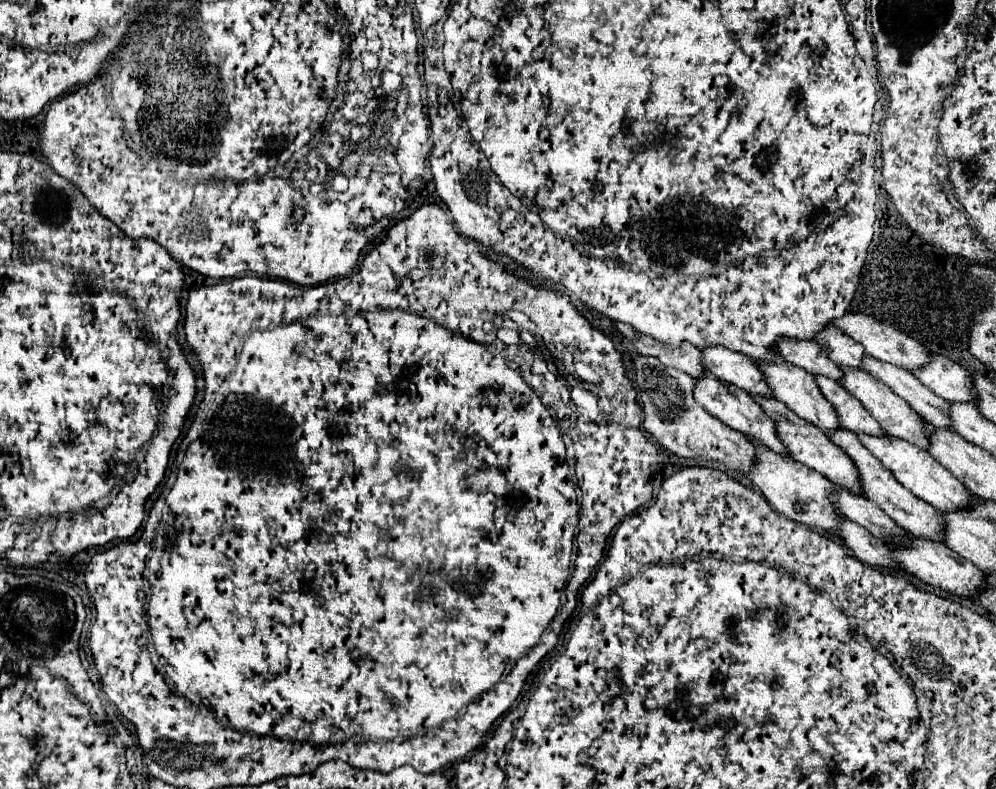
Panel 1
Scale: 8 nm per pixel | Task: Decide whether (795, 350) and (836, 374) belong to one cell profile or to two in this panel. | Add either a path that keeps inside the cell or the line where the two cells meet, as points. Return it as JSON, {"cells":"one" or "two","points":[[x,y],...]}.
{"cells":"one","points":[[828,368]]}

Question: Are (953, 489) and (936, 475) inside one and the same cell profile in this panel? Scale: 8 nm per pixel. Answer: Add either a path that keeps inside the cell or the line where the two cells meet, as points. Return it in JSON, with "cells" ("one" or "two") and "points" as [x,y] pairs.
{"cells":"one","points":[[945,481]]}

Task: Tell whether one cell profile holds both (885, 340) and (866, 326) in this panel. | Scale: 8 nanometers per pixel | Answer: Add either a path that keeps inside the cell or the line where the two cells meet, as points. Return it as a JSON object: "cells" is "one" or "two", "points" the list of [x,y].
{"cells":"one","points":[[873,340]]}

